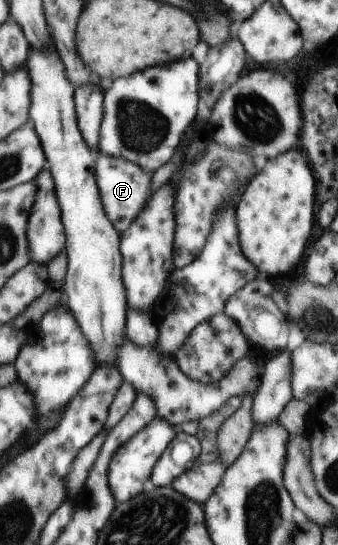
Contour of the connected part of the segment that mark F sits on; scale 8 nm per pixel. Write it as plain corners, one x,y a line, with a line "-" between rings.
101,154
100,159
96,161
94,175
98,181
100,197
104,203
104,211
116,231
126,231
128,225
138,217
138,213
148,204
150,197
150,173
146,173
140,165
126,161
122,157
110,157

